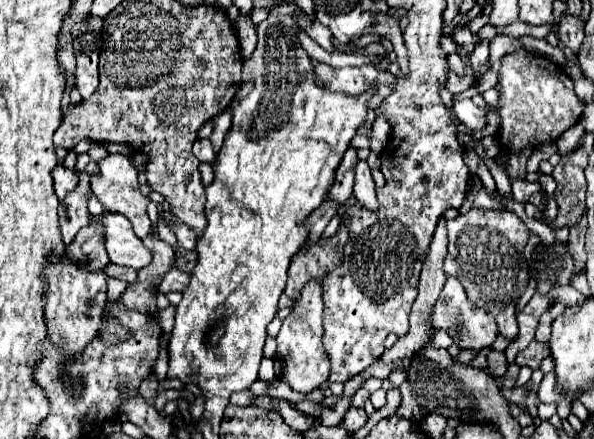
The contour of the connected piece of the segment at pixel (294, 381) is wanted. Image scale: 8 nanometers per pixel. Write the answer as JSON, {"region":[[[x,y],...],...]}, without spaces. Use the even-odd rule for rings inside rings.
{"region":[[[310,279],[302,291],[300,297],[294,301],[294,307],[290,315],[282,321],[282,329],[278,333],[278,353],[274,357],[274,369],[276,375],[290,383],[292,389],[308,393],[316,387],[320,387],[328,375],[330,375],[330,359],[322,343],[322,287],[316,279]]]}

